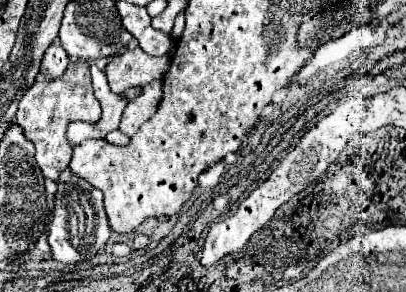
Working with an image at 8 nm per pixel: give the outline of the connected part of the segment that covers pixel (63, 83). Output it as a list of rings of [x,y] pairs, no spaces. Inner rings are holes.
[[[78,61],[70,63],[66,73],[58,79],[48,79],[38,73],[34,85],[20,99],[16,123],[24,125],[26,137],[36,147],[36,163],[42,169],[44,177],[58,181],[58,175],[64,167],[68,167],[72,157],[72,147],[66,141],[66,125],[70,121],[88,121],[96,123],[100,119],[100,101],[92,93],[88,63]]]

